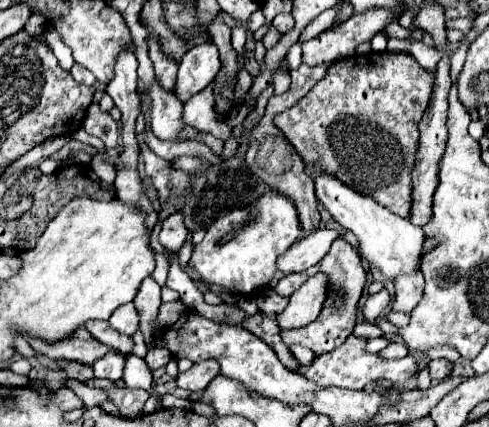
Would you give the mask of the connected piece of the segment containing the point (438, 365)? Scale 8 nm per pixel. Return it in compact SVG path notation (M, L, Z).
M431 360L429 362L429 372L431 372L431 378L433 380L443 380L451 374L453 370L453 362L449 360Z

